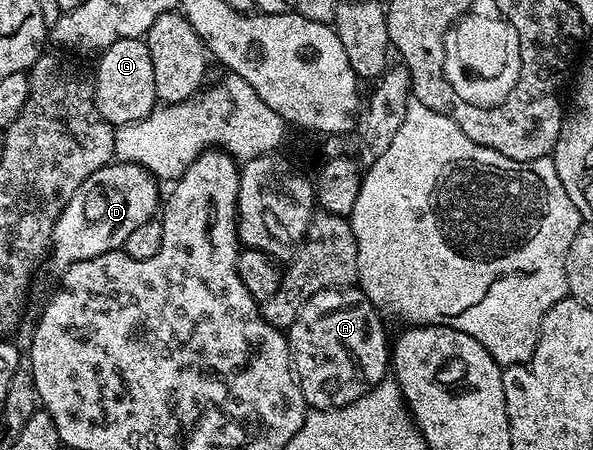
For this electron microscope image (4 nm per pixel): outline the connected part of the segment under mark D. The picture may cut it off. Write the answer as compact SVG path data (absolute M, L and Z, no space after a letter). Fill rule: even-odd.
M113 161L107 167L98 169L98 173L90 173L90 177L86 177L86 181L78 185L78 193L70 197L66 209L62 209L54 225L50 263L52 259L57 269L63 269L102 253L121 250L126 237L130 237L130 233L138 229L138 225L157 214L162 191L160 195L156 186L156 176L133 163Z

